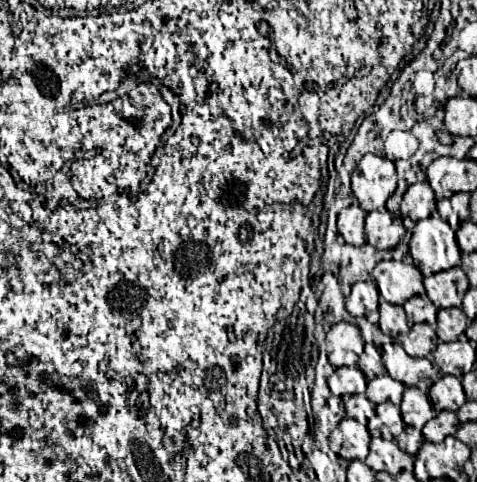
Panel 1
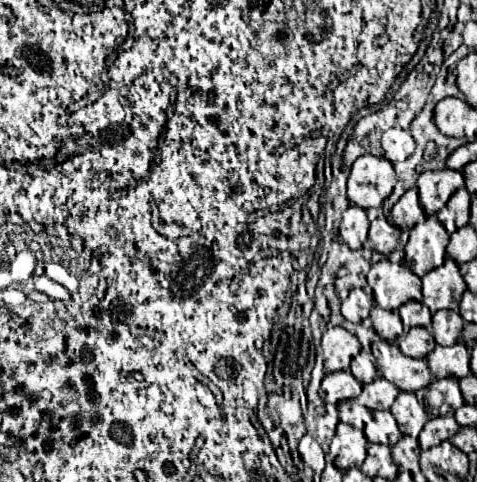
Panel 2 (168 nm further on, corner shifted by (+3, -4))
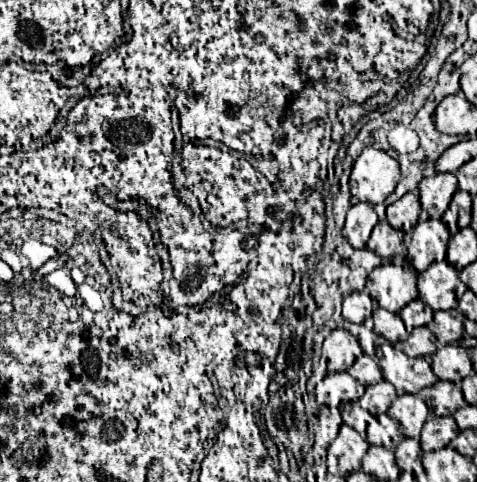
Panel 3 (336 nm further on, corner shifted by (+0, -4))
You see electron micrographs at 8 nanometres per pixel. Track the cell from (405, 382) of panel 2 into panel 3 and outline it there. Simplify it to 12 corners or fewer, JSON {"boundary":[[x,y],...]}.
{"boundary":[[398,344],[378,346],[384,380],[398,394],[436,382],[426,358],[406,356]]}

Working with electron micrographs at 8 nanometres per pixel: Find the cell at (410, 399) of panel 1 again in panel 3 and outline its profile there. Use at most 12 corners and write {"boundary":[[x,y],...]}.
{"boundary":[[402,394],[388,416],[402,436],[420,440],[428,408],[420,396]]}

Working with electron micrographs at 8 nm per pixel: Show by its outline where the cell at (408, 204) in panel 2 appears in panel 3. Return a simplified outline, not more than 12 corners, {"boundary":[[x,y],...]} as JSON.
{"boundary":[[418,194],[386,208],[392,228],[408,232],[420,216]]}

